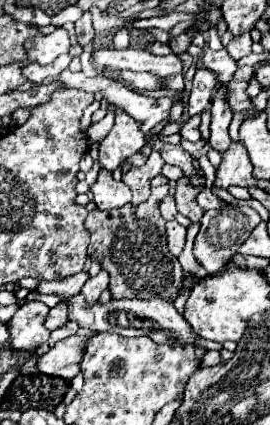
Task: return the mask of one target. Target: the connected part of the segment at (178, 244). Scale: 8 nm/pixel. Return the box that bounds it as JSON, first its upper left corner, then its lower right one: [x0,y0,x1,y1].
[166,221,186,257]

